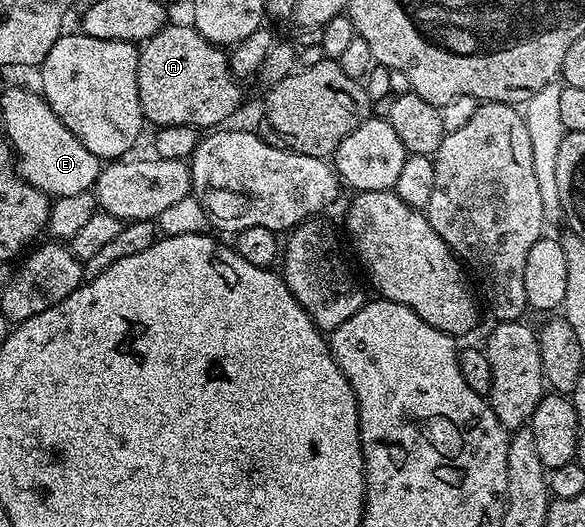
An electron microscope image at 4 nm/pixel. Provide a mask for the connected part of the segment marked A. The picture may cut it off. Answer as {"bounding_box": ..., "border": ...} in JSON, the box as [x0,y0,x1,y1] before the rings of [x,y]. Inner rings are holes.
{"bounding_box":[137,21,243,129],"border":[[[174,21],[164,25],[156,35],[149,37],[139,47],[139,60],[137,61],[137,93],[141,97],[141,109],[143,110],[144,120],[146,120],[148,124],[155,123],[154,126],[156,128],[168,127],[169,125],[189,125],[196,129],[215,129],[220,125],[226,124],[223,122],[225,122],[226,119],[238,109],[239,102],[243,99],[243,91],[239,88],[242,87],[240,80],[232,75],[229,65],[227,64],[227,56],[228,52],[224,50],[220,44],[210,43],[193,25],[187,24],[186,27],[185,24],[174,23]]]}

